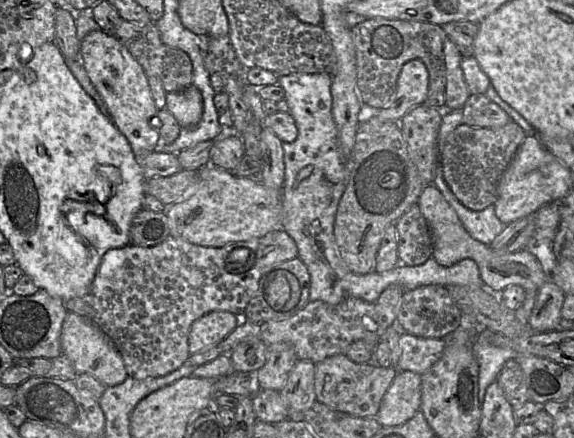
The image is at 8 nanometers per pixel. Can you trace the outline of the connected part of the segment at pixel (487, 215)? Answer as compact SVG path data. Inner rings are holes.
M440 154L438 155L432 185L442 193L446 201L453 207L464 228L475 240L489 246L506 228L507 225L502 223L495 214L494 204L482 211L473 211L457 199L444 179Z

